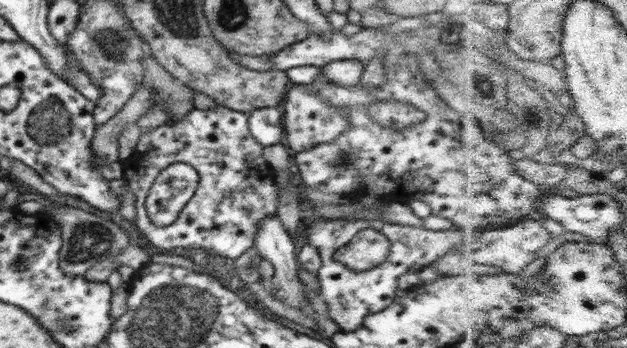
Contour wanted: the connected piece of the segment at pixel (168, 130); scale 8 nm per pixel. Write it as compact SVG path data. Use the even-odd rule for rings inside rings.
M218 106L213 110L193 109L179 122L168 122L145 134L140 134L133 156L125 163L123 179L136 197L136 218L134 224L155 247L173 249L189 247L207 249L219 257L239 257L254 245L255 234L264 219L277 213L279 195L275 190L275 173L263 158L263 146L251 135L248 113L237 112ZM172 163L186 163L197 171L199 182L193 197L179 212L178 218L169 225L155 225L146 212L146 197L157 175Z

